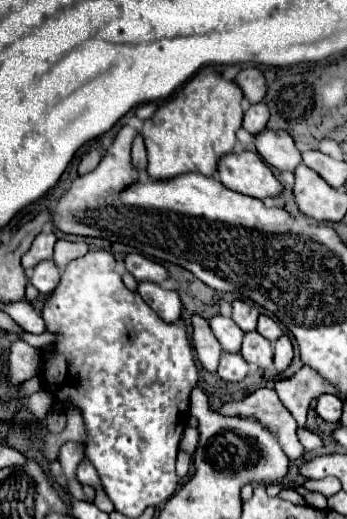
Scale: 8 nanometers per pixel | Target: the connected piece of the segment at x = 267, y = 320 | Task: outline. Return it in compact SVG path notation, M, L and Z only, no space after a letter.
M260 314L260 318L258 318L258 332L262 336L266 336L270 342L274 342L274 340L278 340L278 336L282 336L282 328L266 314Z

